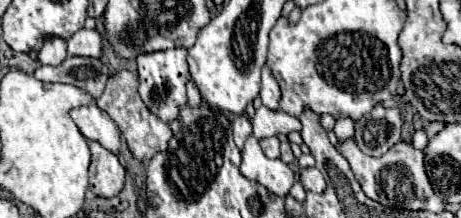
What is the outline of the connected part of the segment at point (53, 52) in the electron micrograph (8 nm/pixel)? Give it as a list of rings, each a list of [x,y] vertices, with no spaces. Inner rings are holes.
[[[61,38],[43,42],[43,48],[39,48],[37,52],[37,62],[41,62],[43,66],[57,66],[65,58],[67,58],[67,46],[65,46],[65,40]]]

